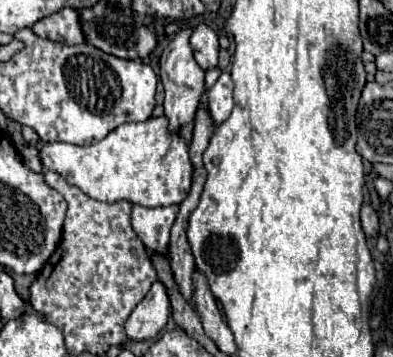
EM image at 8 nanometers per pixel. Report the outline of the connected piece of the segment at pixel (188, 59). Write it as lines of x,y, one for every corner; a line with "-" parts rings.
192,29
180,31
168,43
168,47
162,51
162,57
160,57
160,79
164,83
164,95
166,95
164,113
168,117
170,131
180,131
182,125
188,125
194,119
194,113
200,105
200,97
204,91
204,71
194,61
194,55
192,55
192,49
188,43
190,35
192,35

